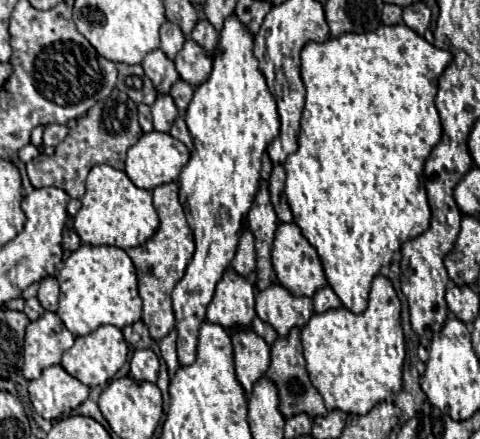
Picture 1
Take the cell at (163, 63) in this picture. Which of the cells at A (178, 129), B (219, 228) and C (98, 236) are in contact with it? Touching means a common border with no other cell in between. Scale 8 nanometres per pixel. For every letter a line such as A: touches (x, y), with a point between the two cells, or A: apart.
A: apart
B: touches (175, 68)
C: apart

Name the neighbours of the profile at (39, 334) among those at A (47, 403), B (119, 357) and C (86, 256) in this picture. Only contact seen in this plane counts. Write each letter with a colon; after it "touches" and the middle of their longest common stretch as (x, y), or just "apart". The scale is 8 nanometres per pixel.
A: touches (41, 371)
B: touches (67, 349)
C: touches (64, 324)

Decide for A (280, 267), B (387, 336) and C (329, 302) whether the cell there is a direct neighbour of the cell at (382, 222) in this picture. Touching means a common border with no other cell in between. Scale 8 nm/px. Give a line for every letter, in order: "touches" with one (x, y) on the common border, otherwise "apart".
A: touches (313, 247)
B: touches (367, 300)
C: touches (335, 293)

